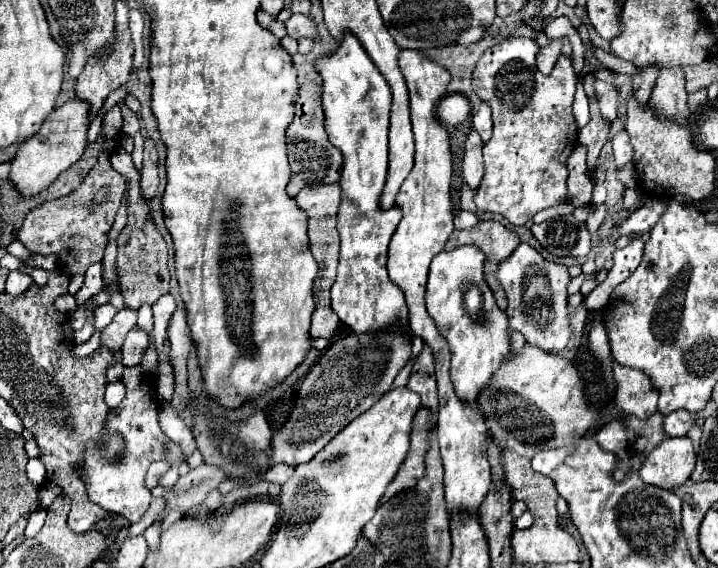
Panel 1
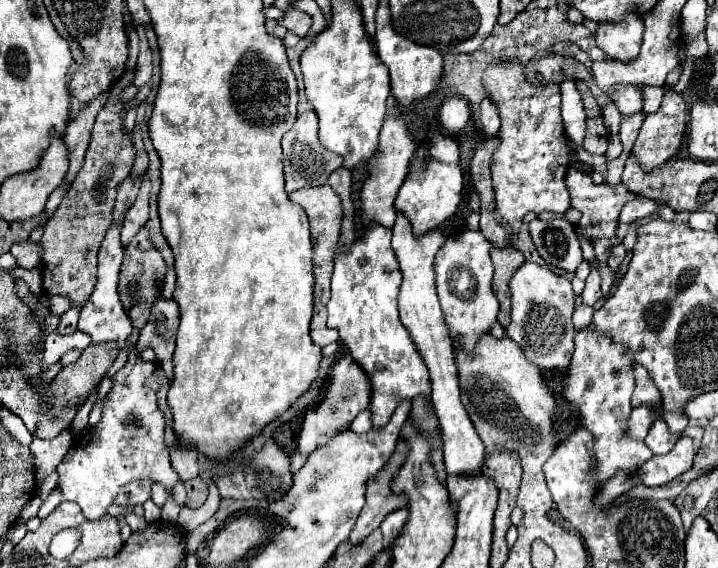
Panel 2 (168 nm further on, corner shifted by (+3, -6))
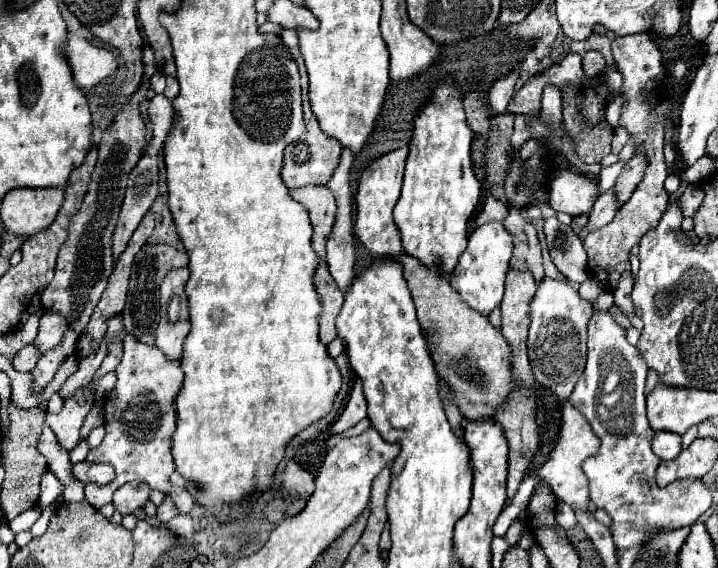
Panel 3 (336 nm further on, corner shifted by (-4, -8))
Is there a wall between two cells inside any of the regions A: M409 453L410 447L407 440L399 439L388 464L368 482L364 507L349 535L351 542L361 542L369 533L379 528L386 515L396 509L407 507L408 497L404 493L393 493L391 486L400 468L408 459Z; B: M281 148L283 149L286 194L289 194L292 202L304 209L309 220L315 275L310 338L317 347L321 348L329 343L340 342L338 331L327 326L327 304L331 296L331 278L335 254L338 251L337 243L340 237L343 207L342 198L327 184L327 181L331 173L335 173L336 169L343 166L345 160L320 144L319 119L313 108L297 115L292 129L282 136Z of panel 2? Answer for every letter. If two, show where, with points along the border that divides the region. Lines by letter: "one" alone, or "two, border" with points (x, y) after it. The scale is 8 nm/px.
A: one
B: two, border (326, 184), (318, 186), (306, 185), (288, 193)

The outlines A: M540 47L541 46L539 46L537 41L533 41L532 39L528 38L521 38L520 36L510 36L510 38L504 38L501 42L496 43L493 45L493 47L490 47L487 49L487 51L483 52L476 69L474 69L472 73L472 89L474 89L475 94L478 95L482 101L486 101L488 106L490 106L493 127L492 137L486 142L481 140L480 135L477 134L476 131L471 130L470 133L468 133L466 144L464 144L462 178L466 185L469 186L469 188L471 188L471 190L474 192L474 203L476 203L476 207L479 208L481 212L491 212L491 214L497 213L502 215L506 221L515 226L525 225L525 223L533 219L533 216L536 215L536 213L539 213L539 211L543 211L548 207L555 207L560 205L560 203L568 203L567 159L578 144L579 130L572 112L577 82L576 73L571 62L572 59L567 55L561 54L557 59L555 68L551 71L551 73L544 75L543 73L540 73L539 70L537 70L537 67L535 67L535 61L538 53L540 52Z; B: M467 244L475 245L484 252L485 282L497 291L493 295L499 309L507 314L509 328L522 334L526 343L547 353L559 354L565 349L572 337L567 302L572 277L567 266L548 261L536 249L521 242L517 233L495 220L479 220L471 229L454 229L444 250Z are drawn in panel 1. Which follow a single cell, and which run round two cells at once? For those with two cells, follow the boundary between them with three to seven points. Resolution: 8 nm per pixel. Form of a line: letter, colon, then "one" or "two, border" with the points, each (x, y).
A: two, border (484, 142), (481, 149), (483, 176), (475, 191)
B: two, border (521, 242), (495, 271), (495, 278), (502, 287), (507, 299), (507, 306), (504, 312)

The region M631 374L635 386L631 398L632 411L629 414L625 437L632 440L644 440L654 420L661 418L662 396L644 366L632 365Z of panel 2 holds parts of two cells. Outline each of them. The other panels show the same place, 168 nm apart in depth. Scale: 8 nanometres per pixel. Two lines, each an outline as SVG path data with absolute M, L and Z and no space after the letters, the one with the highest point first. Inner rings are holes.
M632 365L631 374L635 381L631 398L631 409L645 407L657 413L663 407L662 396L655 381L644 366Z
M640 407L632 409L625 430L625 437L632 440L644 440L654 420L661 418L661 411L654 413L651 409Z

